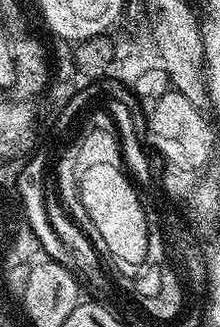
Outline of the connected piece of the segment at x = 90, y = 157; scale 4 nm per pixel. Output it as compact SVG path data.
M95 133L89 135L88 141L82 143L80 160L80 199L84 204L85 211L90 215L90 220L98 227L98 235L109 247L113 258L118 259L124 265L139 267L145 264L150 257L150 248L147 245L147 227L149 214L144 214L144 205L136 194L137 186L132 177L125 170L124 159L114 146L112 146L112 135L108 133Z

